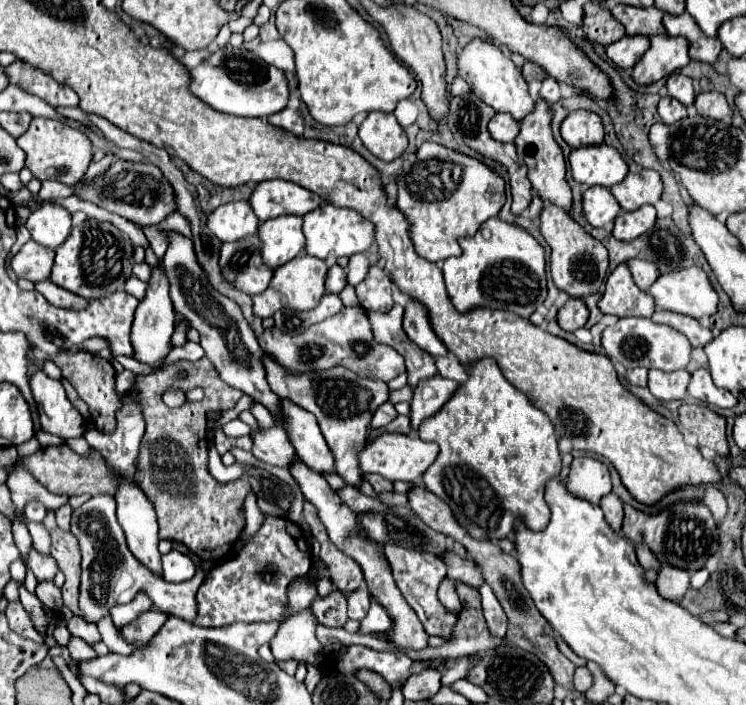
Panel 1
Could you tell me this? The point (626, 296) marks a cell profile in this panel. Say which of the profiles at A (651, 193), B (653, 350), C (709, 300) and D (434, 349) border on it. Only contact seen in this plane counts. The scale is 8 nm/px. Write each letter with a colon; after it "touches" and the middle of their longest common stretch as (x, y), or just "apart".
A: apart
B: touches (634, 316)
C: touches (652, 298)
D: apart

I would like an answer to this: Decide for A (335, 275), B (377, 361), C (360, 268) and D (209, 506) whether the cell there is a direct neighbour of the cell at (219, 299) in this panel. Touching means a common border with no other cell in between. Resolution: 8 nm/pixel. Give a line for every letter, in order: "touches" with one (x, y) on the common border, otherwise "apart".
A: apart
B: touches (261, 346)
C: apart
D: touches (220, 377)

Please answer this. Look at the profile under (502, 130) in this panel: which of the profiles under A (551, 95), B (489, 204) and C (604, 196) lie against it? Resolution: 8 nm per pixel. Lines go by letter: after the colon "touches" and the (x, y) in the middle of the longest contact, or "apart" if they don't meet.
A: apart
B: apart
C: apart

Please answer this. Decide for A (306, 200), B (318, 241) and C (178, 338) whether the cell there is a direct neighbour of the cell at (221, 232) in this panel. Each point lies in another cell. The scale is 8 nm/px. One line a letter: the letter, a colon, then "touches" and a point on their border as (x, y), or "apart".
A: touches (253, 211)
B: apart
C: apart

